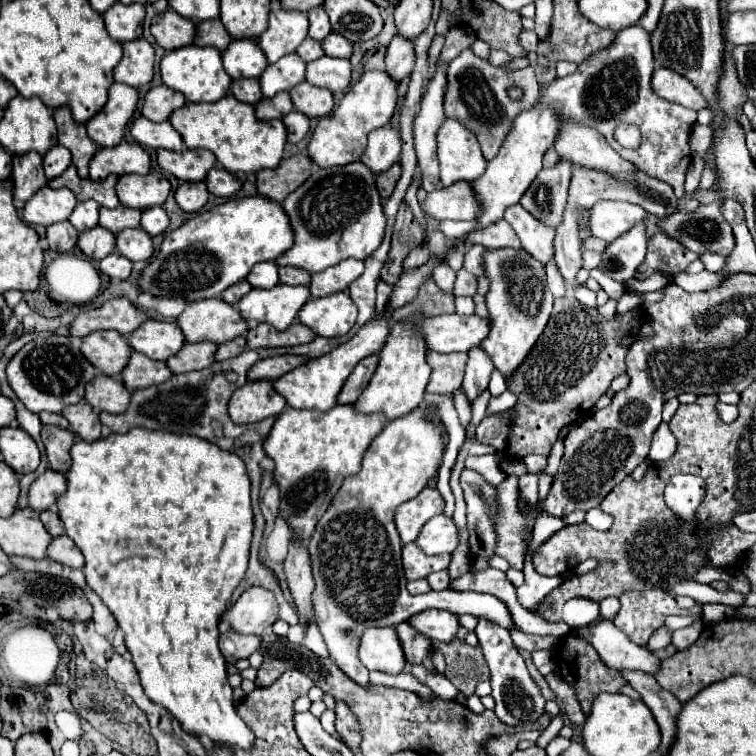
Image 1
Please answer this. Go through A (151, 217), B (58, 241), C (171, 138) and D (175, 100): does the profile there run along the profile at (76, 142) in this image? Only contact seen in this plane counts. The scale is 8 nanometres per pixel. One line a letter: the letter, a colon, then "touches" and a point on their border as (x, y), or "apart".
A: apart
B: apart
C: apart
D: apart

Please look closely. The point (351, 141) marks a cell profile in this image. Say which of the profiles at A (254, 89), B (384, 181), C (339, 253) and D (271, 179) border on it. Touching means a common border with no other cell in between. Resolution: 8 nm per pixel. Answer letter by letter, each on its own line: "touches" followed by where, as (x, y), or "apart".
A: apart
B: apart
C: touches (337, 165)
D: touches (311, 159)

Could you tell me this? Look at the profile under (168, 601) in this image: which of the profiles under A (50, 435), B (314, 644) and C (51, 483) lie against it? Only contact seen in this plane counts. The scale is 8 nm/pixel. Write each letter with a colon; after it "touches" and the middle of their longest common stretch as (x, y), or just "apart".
A: touches (70, 456)
B: apart
C: touches (63, 492)

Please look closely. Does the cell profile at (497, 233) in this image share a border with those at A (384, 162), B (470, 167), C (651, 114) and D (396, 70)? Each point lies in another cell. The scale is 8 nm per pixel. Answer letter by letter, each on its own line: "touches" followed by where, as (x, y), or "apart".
A: apart
B: apart
C: touches (490, 224)
D: apart

